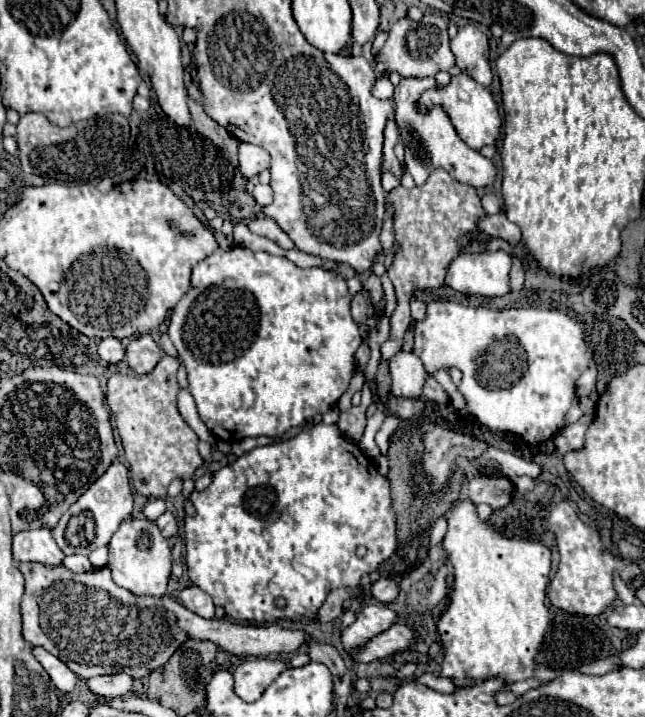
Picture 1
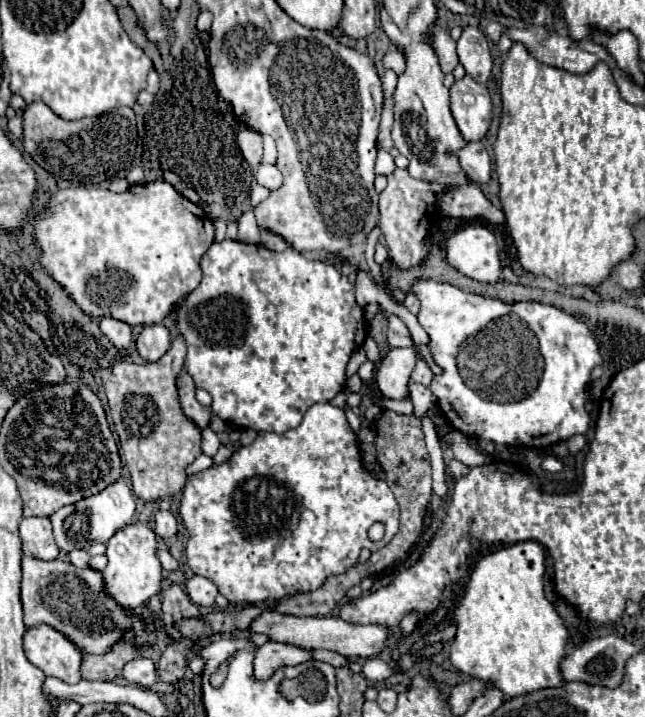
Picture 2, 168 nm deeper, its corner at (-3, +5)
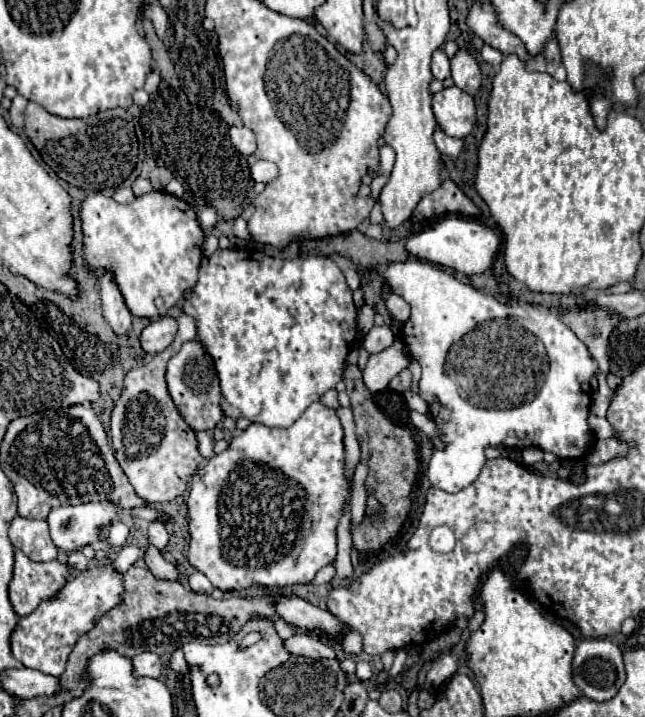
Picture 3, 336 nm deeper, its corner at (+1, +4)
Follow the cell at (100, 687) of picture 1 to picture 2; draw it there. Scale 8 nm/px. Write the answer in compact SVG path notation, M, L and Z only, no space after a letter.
M143 656L127 662L127 666L123 668L123 676L129 682L137 682L137 684L141 684L145 688L149 688L157 680L157 672L155 672L153 660L143 658Z

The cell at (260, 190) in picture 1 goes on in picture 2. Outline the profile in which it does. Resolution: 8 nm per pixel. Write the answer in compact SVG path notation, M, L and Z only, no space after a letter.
M261 164L255 178L257 178L257 182L261 186L265 186L269 190L277 190L281 186L281 182L283 182L283 176L281 176L281 172L279 172L279 168L275 164Z

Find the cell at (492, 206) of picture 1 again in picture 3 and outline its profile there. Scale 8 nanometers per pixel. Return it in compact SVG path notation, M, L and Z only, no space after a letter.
M437 129L437 131L435 131L433 139L435 139L435 145L437 145L437 149L441 151L441 155L443 155L445 159L455 161L455 157L459 157L459 155L461 155L461 151L463 151L463 141L461 141L461 139L447 137L441 129Z

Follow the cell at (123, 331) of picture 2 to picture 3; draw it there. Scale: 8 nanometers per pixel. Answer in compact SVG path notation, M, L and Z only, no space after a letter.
M111 275L101 277L101 301L103 301L103 317L107 319L109 327L117 335L125 335L131 331L131 313L123 303L123 297L117 285L111 281Z

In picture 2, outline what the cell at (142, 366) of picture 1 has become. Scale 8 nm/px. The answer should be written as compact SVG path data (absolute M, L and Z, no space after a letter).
M163 324L145 326L137 338L137 350L147 362L157 362L171 346L171 334Z

